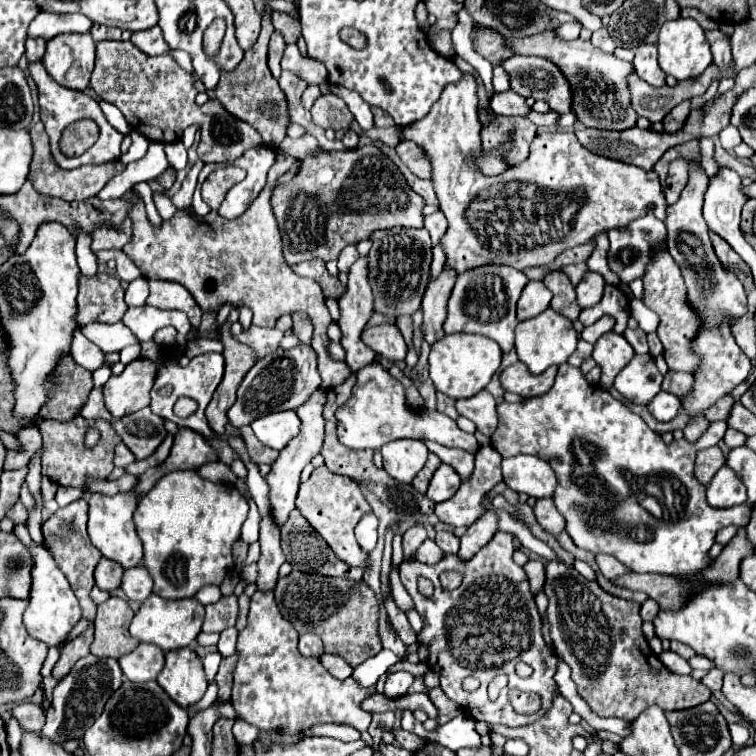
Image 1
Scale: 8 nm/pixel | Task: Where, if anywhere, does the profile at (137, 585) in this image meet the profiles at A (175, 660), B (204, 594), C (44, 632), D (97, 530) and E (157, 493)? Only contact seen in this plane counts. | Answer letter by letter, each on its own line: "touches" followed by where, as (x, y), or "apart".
A: apart
B: apart
C: apart
D: touches (134, 565)
E: touches (150, 576)

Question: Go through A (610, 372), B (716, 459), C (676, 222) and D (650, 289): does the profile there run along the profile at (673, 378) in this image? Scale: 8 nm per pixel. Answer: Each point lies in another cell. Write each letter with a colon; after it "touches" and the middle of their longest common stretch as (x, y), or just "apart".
A: apart
B: apart
C: touches (692, 387)
D: touches (682, 371)

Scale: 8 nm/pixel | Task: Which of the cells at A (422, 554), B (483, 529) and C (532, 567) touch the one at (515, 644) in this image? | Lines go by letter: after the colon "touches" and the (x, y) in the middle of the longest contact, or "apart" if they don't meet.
A: touches (429, 563)
B: touches (478, 551)
C: touches (528, 581)

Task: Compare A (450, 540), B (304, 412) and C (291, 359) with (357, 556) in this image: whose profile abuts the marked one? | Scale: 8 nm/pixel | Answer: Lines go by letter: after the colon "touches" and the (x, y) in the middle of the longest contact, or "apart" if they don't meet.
A: apart
B: touches (296, 495)
C: apart

